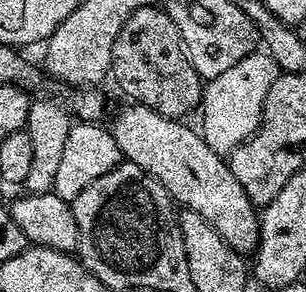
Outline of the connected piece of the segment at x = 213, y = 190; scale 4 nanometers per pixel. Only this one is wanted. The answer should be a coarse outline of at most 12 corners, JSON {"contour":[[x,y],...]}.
{"contour":[[127,103],[124,158],[233,251],[259,248],[257,206],[187,123]]}

